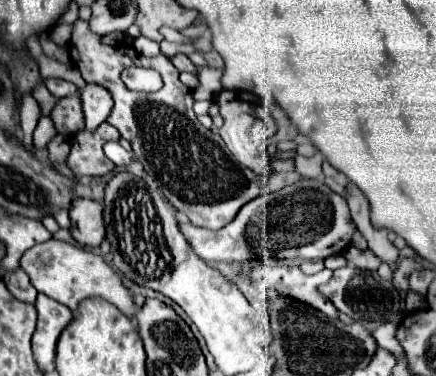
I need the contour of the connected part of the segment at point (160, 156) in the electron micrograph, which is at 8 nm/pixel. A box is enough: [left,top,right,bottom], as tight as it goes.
[70,20,303,230]

